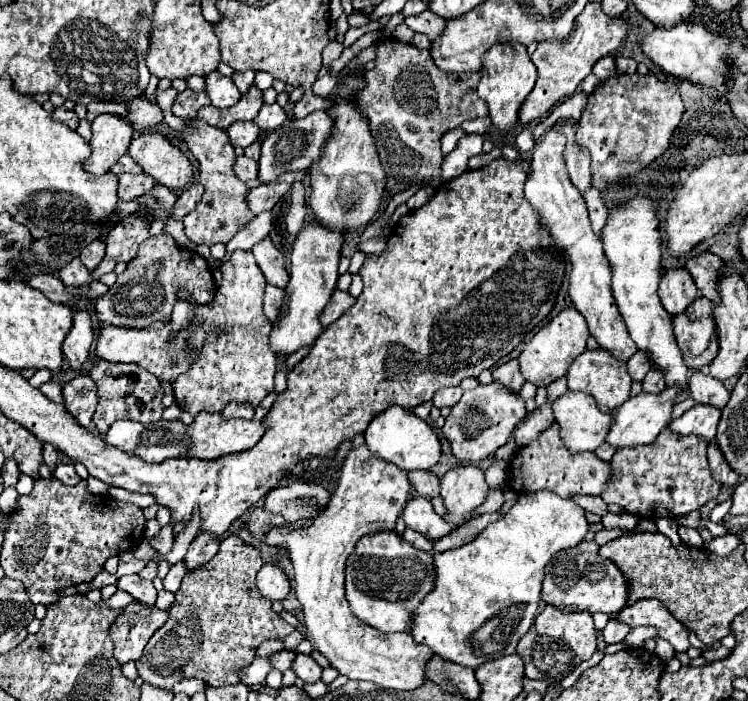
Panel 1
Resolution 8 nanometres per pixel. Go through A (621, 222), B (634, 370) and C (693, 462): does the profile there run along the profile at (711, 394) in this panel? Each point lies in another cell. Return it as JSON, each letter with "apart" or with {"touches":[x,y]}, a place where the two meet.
{"A":{"touches":[687,383]},"B":"apart","C":"apart"}

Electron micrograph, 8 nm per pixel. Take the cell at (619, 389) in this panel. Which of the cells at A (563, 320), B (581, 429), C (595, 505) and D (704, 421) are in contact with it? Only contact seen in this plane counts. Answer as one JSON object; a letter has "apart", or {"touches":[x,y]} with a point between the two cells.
{"A":{"touches":[573,361]},"B":{"touches":[593,401]},"C":"apart","D":"apart"}

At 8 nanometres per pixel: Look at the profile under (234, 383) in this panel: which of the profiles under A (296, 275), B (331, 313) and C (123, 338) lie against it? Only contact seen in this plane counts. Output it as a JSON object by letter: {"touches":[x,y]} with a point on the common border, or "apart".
{"A":{"touches":[269,343]},"B":"apart","C":{"touches":[196,354]}}

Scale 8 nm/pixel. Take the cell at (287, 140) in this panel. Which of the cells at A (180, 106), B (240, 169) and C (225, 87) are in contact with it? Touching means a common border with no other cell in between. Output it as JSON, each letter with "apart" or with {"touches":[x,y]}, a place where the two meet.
{"A":"apart","B":{"touches":[257,169]},"C":"apart"}

